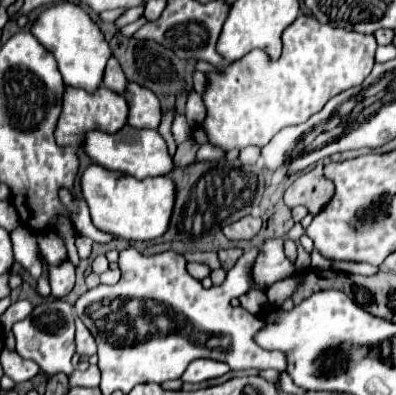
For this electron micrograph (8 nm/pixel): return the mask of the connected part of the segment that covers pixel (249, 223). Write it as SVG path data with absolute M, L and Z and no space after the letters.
M245 216L241 218L239 222L233 222L229 226L223 228L223 234L229 238L229 240L249 240L253 238L259 230L261 230L261 220L255 218L255 216Z

